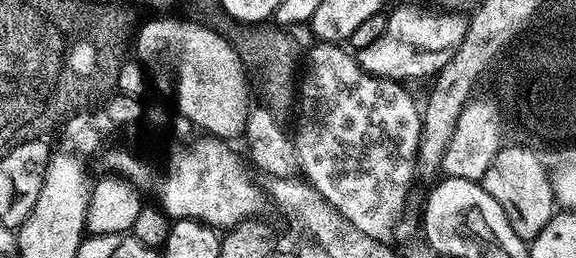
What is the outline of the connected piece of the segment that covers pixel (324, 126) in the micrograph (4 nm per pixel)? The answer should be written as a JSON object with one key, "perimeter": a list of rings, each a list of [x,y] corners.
{"perimeter":[[[317,42],[314,45],[311,51],[309,49],[307,52],[306,64],[298,85],[300,126],[296,129],[296,135],[294,134],[295,162],[298,164],[298,169],[302,174],[303,180],[315,187],[322,195],[322,199],[330,202],[342,216],[350,219],[350,223],[354,223],[354,227],[358,227],[358,231],[366,231],[366,235],[370,235],[379,241],[387,242],[389,240],[388,235],[390,233],[391,235],[393,234],[394,226],[405,210],[408,194],[414,185],[414,178],[416,177],[416,153],[419,151],[421,132],[421,106],[418,103],[416,106],[415,99],[403,88],[405,86],[401,82],[371,75],[369,72],[363,70],[355,59],[355,56],[347,48],[339,44],[325,42]]]}

